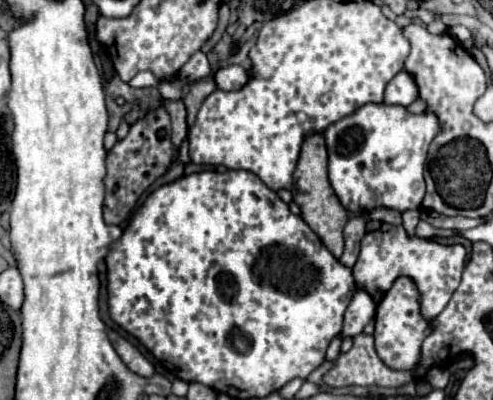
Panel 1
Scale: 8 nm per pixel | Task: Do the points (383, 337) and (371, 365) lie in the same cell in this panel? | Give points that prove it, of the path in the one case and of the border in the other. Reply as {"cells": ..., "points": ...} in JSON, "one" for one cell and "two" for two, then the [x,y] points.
{"cells":"two","points":[[373,335],[376,353],[378,354],[378,357],[382,360],[382,363],[386,365],[386,367],[389,367],[390,369],[399,372],[417,373]]}

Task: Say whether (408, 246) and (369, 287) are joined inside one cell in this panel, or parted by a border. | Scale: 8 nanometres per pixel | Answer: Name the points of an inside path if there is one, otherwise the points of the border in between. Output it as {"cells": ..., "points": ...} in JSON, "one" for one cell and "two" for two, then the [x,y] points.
{"cells":"one","points":[[394,252],[379,266],[368,283]]}

